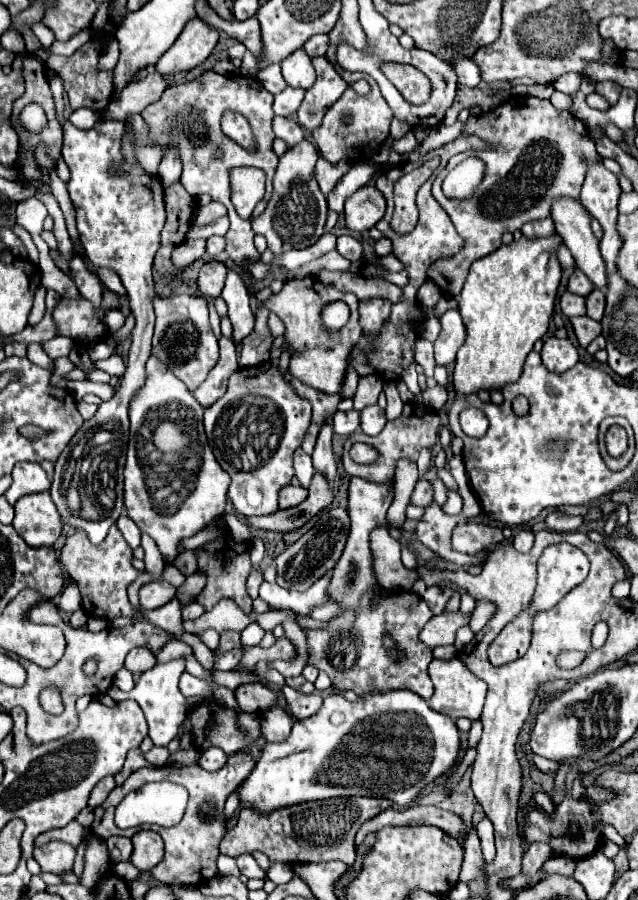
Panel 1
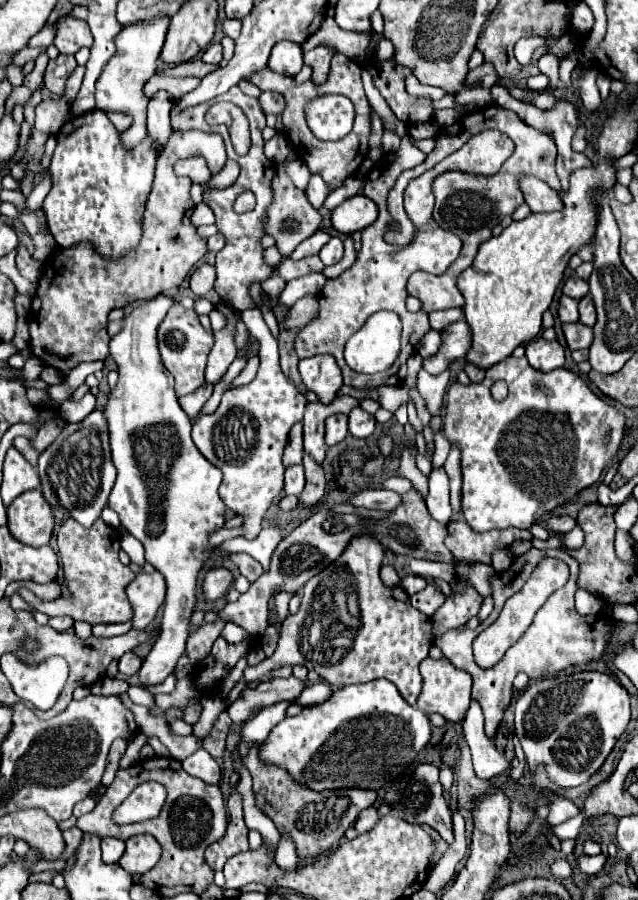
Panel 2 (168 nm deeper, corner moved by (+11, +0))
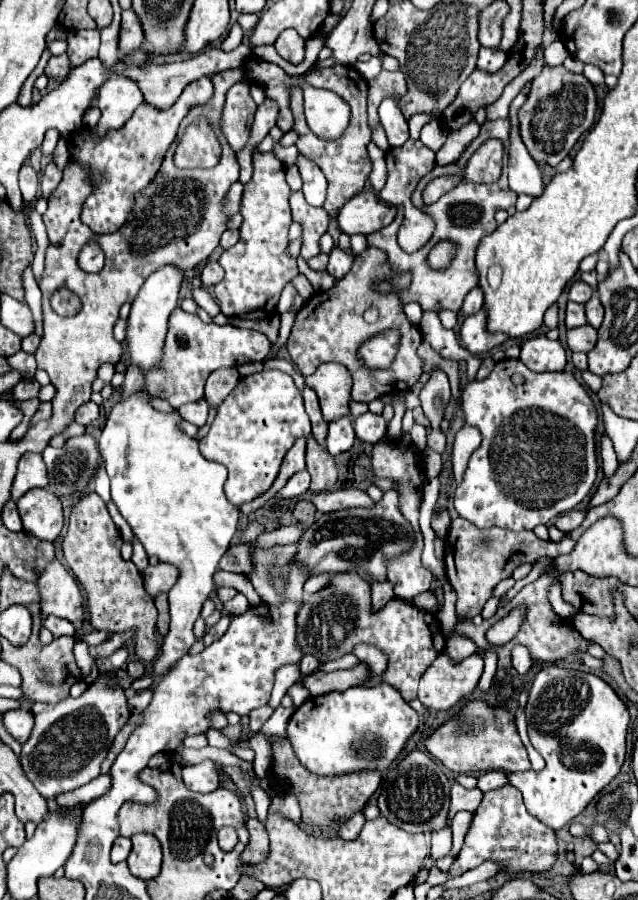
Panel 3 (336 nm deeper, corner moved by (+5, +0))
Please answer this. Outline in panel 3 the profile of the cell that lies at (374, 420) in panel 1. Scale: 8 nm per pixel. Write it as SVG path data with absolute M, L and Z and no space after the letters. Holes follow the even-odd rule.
M367 412L355 420L355 434L363 442L377 444L387 434L387 422L383 420L383 416Z

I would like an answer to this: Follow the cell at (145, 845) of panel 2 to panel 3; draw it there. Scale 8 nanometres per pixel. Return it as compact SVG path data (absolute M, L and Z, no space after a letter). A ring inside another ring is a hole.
M135 834L133 850L127 858L129 870L143 880L151 880L161 870L161 844L153 834Z

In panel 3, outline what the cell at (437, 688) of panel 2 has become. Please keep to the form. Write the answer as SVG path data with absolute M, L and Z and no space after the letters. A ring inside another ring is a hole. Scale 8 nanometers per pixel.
M441 652L421 676L417 698L429 710L449 710L477 688L481 674L483 658L479 654L453 662L445 652Z

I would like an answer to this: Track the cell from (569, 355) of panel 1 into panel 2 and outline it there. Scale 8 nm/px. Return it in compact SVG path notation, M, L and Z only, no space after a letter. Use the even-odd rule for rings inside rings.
M535 338L525 346L525 358L535 370L549 372L565 364L565 350L557 340L547 342L545 338Z

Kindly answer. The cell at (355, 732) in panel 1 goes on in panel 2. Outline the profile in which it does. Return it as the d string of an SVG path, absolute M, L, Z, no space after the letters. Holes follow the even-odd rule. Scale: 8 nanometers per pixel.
M373 680L365 684L351 684L333 692L329 700L317 706L307 706L297 716L287 716L269 734L269 738L259 746L259 760L265 766L279 766L293 776L293 780L309 790L339 790L339 788L369 788L379 790L389 780L411 770L419 754L427 748L431 740L431 722L415 706L397 692L395 684L389 680Z

